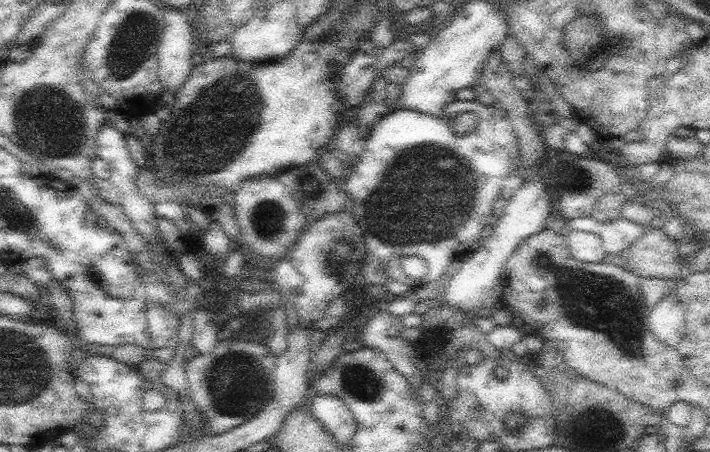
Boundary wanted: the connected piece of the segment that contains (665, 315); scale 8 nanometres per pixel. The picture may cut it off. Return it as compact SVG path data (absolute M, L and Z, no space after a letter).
M670 292L651 309L650 330L669 347L678 348L686 334L686 307L675 292Z

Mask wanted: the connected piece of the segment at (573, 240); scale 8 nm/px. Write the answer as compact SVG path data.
M570 230L565 236L572 257L582 262L602 263L607 255L602 239L595 232Z

